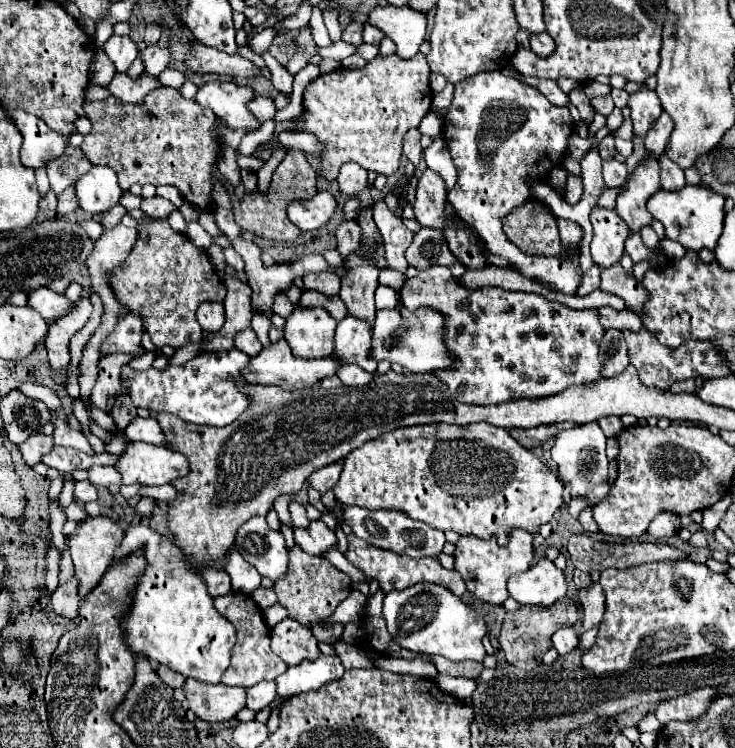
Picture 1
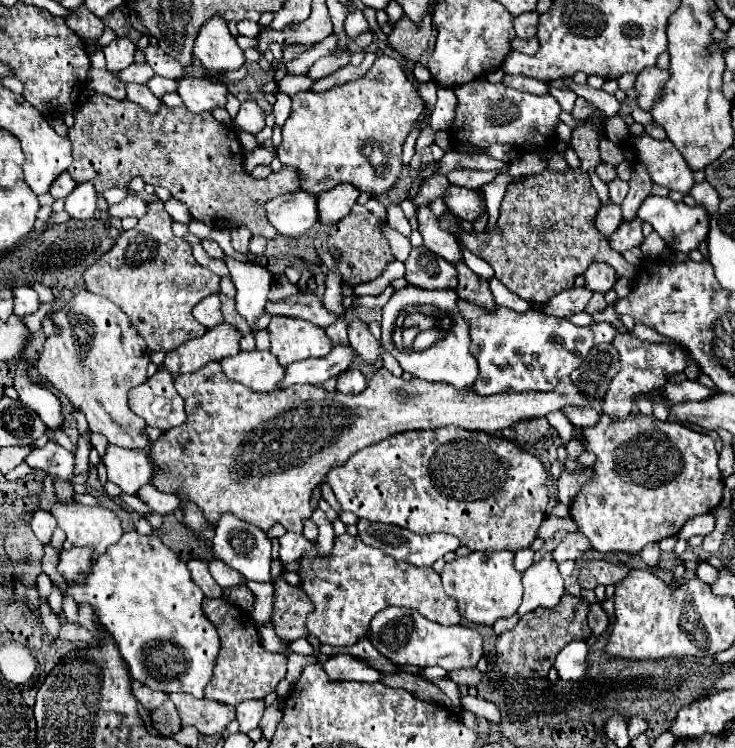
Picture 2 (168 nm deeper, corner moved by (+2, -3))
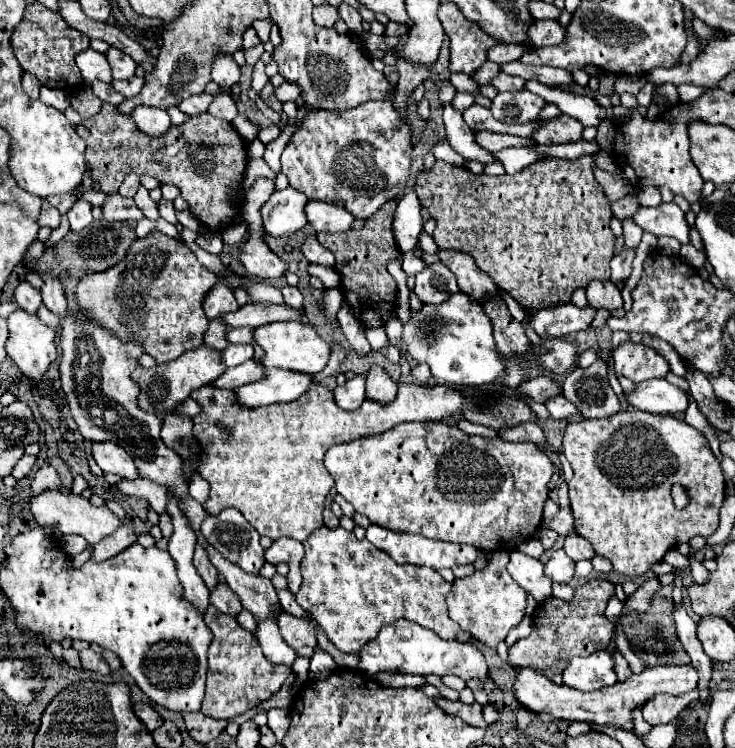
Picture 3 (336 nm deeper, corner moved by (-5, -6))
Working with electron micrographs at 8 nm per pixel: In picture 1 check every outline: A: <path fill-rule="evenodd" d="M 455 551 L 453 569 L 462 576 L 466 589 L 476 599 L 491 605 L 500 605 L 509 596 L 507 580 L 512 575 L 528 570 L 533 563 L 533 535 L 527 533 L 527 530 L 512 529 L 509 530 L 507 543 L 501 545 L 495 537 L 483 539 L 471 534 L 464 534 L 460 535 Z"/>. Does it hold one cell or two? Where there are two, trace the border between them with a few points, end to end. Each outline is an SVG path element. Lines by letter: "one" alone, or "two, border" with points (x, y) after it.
A: one

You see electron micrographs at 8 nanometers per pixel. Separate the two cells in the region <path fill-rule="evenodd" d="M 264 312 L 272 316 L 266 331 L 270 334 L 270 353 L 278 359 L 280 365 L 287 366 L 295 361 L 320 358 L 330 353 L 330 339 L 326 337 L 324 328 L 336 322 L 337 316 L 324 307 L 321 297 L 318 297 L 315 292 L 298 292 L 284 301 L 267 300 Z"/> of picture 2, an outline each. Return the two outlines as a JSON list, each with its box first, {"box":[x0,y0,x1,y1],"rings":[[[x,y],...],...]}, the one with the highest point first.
[{"box":[264,292,337,328],"rings":[[[315,292],[296,293],[284,299],[284,301],[273,302],[267,300],[264,312],[272,317],[283,316],[304,321],[310,321],[313,325],[328,328],[328,325],[336,322],[337,316],[328,311]]]},{"box":[266,316,331,366],"rings":[[[275,316],[270,319],[266,331],[270,334],[270,353],[283,366],[324,357],[331,351],[324,328],[304,319]]]}]

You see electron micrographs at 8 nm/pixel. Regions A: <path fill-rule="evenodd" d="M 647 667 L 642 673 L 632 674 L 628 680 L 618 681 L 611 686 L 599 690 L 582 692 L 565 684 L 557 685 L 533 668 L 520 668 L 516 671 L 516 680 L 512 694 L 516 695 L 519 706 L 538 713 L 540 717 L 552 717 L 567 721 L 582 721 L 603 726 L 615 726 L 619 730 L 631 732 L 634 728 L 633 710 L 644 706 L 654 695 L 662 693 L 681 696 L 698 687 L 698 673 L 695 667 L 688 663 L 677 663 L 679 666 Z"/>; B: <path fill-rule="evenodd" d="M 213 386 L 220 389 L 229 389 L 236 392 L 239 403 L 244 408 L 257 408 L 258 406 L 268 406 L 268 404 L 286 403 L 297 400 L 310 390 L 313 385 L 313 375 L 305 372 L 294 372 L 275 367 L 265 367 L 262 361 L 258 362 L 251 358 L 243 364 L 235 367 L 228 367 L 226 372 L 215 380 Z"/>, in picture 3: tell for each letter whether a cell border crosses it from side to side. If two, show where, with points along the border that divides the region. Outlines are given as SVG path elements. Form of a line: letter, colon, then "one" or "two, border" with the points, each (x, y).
A: one
B: two, border (265, 367), (264, 376), (261, 379), (244, 383), (233, 389)

